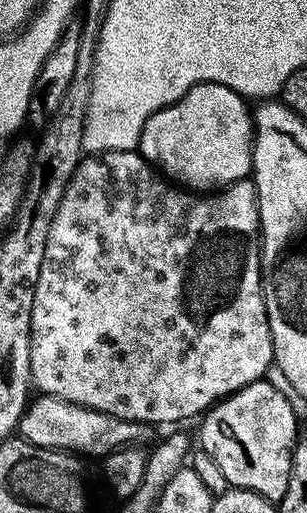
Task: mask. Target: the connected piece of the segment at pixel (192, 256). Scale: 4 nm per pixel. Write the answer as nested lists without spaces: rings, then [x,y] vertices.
[[[137,149],[103,150],[83,157],[67,185],[48,232],[31,320],[33,385],[43,395],[62,398],[87,410],[98,410],[125,421],[147,424],[182,422],[193,414],[201,415],[215,402],[222,401],[240,388],[263,381],[267,377],[266,369],[271,369],[274,361],[274,345],[262,295],[258,191],[254,189],[253,181],[234,182],[217,192],[191,192],[167,181]]]

